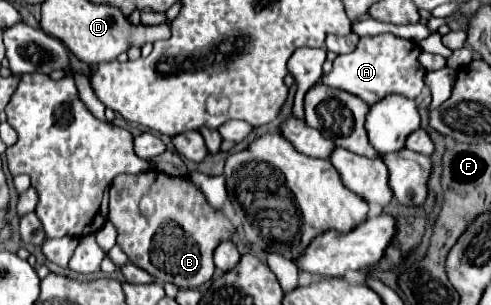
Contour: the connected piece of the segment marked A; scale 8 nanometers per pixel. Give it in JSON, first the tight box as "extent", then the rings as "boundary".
{"extent":[321,34,425,104],"boundary":[[[377,34],[365,36],[359,40],[357,48],[349,54],[341,54],[333,60],[333,70],[321,76],[321,82],[329,88],[345,90],[357,94],[367,104],[377,104],[385,96],[401,94],[415,100],[423,90],[423,76],[425,68],[419,64],[421,48],[407,38],[395,34]]]}

